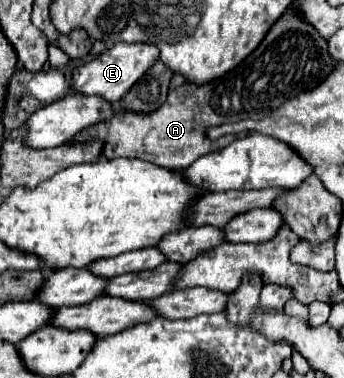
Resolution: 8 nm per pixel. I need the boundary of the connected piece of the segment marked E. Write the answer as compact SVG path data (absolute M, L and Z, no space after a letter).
M117 43L109 51L95 57L93 61L89 61L89 63L75 69L73 89L77 93L85 93L85 95L101 95L107 101L115 103L127 93L127 89L131 89L131 85L135 85L135 81L139 81L139 77L143 77L143 73L151 65L155 65L155 59L159 59L159 49L155 49L155 45Z

